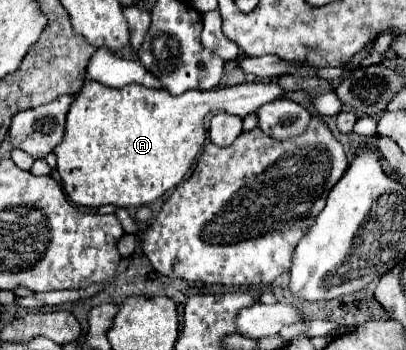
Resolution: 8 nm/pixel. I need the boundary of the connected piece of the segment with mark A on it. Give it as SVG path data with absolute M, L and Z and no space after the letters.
M90 81L82 85L78 97L70 105L64 141L54 149L57 158L56 169L60 173L64 191L74 203L86 207L148 205L162 197L166 191L174 189L188 173L190 165L194 163L196 155L204 145L204 117L210 111L218 109L226 113L236 113L238 117L246 117L248 113L258 111L260 105L274 101L280 95L282 89L276 83L242 83L214 91L186 91L174 97L162 89L150 89L136 83L126 85L122 89L110 89Z

